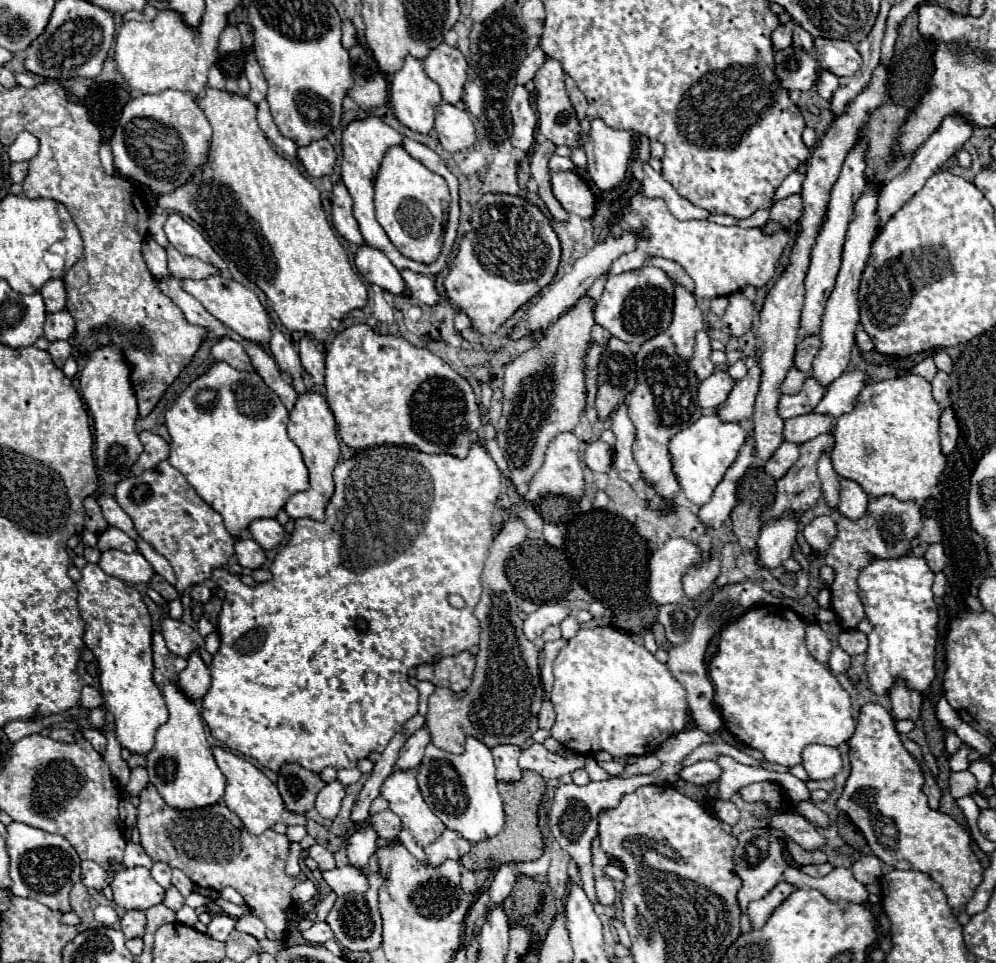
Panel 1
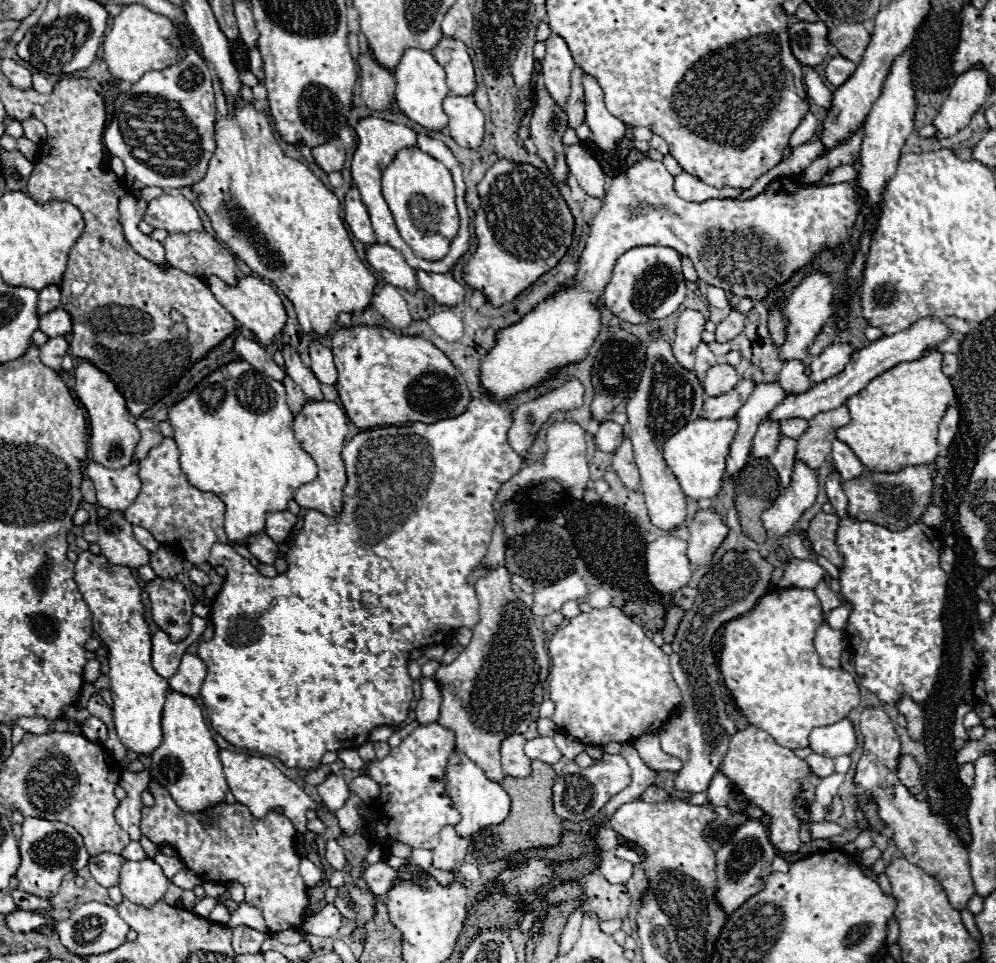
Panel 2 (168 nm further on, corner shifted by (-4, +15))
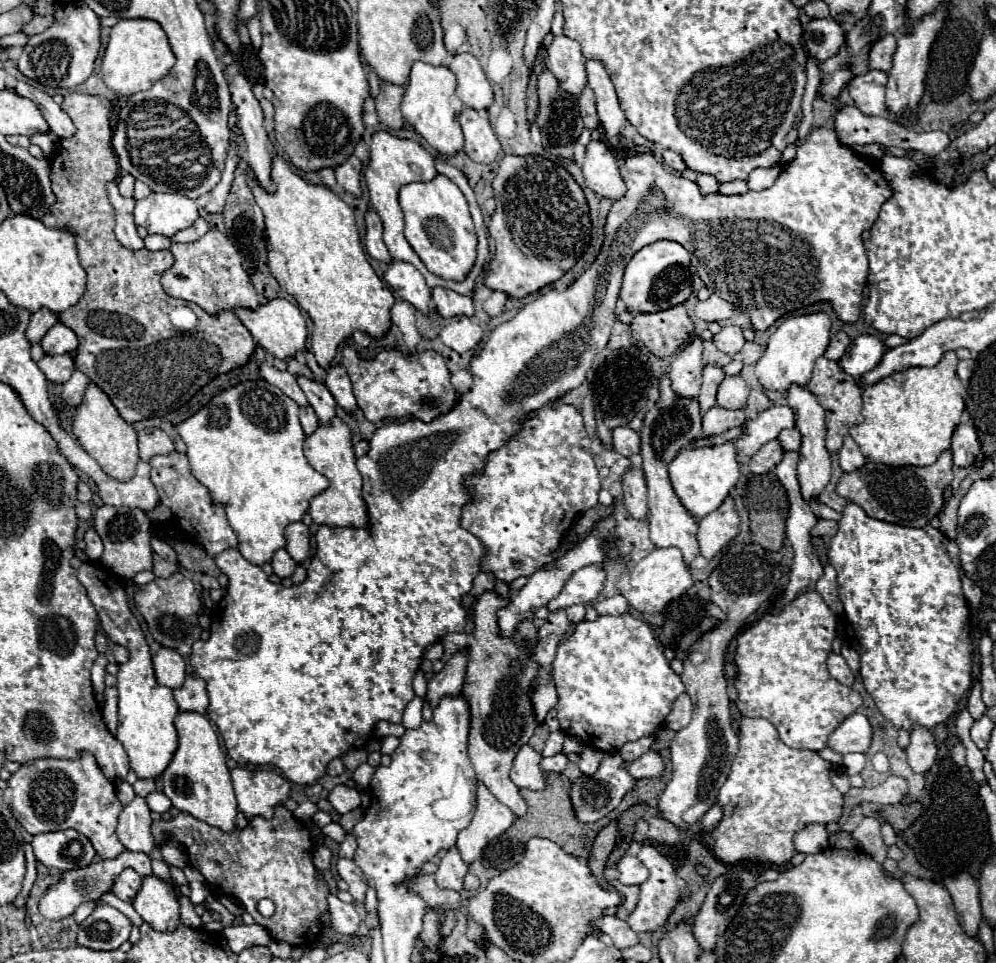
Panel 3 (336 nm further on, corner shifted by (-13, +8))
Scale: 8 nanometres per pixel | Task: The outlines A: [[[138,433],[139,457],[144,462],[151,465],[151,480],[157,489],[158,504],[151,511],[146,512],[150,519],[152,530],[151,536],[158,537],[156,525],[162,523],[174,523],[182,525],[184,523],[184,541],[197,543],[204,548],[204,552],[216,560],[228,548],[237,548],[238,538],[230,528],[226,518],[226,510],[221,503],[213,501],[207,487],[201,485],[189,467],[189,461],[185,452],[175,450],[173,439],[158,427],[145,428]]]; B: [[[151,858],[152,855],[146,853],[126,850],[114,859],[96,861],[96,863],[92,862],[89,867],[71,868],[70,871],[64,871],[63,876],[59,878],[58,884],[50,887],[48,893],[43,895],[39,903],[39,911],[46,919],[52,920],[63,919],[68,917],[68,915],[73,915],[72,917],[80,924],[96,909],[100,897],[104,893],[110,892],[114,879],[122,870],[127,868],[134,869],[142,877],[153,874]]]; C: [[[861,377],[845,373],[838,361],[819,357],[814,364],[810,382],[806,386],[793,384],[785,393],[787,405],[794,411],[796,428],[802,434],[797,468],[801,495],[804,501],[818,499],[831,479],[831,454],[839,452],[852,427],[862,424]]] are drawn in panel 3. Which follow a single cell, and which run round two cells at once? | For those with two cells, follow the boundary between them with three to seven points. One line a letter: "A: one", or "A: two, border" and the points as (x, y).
A: two, border (175, 450), (165, 454), (157, 454), (149, 462)
B: two, border (97, 902), (92, 899), (84, 901), (72, 914)
C: two, border (804, 386), (816, 397), (817, 402), (822, 407), (825, 425), (824, 445), (830, 454)

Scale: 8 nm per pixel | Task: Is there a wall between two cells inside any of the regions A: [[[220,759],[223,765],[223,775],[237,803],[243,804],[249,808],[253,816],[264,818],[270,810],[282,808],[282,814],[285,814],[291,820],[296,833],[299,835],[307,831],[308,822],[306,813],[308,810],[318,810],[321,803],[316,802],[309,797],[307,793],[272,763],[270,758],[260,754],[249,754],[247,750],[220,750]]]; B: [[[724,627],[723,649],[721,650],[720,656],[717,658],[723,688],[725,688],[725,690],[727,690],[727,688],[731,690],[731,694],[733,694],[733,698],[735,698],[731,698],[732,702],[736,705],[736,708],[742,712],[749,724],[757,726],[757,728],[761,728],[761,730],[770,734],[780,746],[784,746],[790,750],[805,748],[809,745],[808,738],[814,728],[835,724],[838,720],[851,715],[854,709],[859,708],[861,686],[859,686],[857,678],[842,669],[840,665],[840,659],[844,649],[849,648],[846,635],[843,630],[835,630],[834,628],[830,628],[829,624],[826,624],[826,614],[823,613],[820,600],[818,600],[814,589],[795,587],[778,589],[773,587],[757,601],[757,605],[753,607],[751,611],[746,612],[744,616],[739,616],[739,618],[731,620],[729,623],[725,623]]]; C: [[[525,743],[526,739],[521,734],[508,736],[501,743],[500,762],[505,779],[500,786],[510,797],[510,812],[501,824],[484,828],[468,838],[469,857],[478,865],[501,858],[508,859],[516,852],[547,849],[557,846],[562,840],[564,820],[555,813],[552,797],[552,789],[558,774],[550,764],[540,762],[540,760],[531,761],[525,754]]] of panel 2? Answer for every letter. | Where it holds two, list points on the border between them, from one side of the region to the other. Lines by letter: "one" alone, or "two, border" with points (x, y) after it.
A: one
B: two, border (825, 623), (815, 633), (813, 639), (814, 650), (823, 665), (841, 669)
C: two, border (532, 761), (529, 775), (524, 777), (505, 776)

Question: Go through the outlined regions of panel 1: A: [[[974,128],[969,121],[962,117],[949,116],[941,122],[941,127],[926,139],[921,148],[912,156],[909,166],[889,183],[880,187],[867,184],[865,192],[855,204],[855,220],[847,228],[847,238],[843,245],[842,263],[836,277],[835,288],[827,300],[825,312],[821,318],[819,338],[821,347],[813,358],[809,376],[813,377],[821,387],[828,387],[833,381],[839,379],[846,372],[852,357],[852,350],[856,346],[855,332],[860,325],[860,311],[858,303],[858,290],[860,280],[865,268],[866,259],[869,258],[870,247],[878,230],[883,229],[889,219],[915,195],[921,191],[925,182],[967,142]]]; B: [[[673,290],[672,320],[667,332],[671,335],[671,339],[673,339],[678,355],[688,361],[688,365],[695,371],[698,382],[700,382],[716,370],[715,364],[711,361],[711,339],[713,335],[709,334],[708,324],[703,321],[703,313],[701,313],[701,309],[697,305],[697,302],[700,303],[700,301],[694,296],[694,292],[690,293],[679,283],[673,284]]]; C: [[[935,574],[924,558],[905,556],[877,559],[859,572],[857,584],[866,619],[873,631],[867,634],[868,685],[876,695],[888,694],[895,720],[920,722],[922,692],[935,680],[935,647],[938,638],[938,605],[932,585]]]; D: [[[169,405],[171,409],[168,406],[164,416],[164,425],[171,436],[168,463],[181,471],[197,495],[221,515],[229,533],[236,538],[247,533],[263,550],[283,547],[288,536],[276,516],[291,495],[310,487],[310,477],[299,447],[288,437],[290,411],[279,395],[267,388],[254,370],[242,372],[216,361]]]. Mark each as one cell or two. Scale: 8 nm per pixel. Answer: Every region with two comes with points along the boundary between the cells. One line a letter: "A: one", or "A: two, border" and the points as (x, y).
A: two, border (879, 187), (875, 210), (878, 218), (878, 229)
B: two, border (707, 327), (701, 328), (695, 334), (693, 352), (689, 362)
C: two, border (921, 692), (909, 687), (902, 678), (898, 677), (892, 683), (888, 693)
D: two, border (275, 518), (255, 518), (246, 527), (247, 532)

